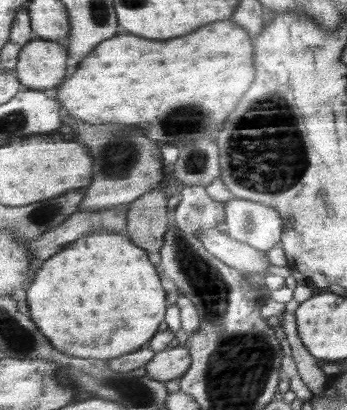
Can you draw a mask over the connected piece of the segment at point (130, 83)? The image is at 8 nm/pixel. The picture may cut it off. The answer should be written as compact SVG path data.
M233 19L218 21L204 27L204 31L172 39L172 41L154 41L130 33L118 34L116 39L99 44L100 47L86 59L82 67L61 85L58 99L64 103L64 110L98 125L98 123L128 123L142 125L150 139L171 145L192 143L198 137L214 135L218 139L224 131L226 119L236 111L238 103L246 91L256 81L256 50L250 32Z

